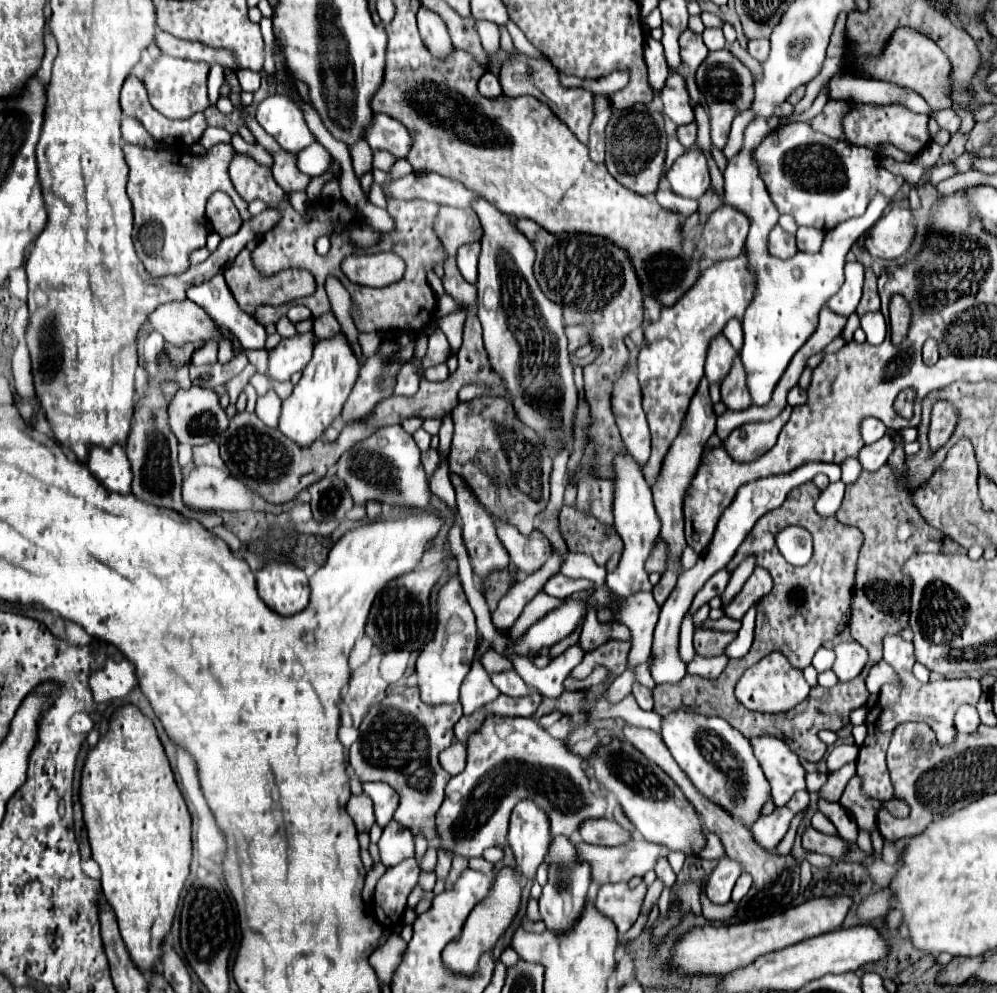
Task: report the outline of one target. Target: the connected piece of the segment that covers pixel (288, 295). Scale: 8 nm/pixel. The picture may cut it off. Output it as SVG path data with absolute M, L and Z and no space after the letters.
M243 250L239 252L239 256L233 260L233 264L223 272L225 280L227 280L227 286L231 288L237 304L241 306L241 310L245 310L247 314L253 314L255 308L259 304L271 304L271 306L279 306L279 304L285 304L285 302L291 302L291 300L297 300L297 298L303 298L303 296L309 296L313 290L315 290L315 280L309 272L303 272L303 270L297 270L297 268L291 268L291 270L283 270L271 278L263 278L255 272L255 266L251 264L251 252L249 250Z

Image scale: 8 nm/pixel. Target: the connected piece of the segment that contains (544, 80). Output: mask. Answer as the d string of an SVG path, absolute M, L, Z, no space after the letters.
M517 52L501 68L499 80L501 80L501 86L503 86L503 94L507 94L507 96L521 96L521 94L535 96L537 100L547 104L555 112L555 116L559 116L571 128L571 132L579 138L579 142L587 144L589 126L591 126L591 120L593 120L593 96L591 96L589 90L583 90L583 88L563 88L557 80L557 72L555 72L555 66L551 62L533 60L525 54Z

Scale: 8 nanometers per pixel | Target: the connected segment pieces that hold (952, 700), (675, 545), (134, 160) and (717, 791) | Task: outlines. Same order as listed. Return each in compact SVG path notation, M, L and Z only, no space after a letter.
M887 636L885 638L885 650L883 660L893 666L893 670L899 674L903 686L899 684L885 684L879 692L877 704L869 710L869 716L865 718L867 726L867 738L863 746L859 748L857 756L857 774L863 778L863 790L877 800L891 800L893 798L893 784L889 778L889 770L885 764L885 752L891 740L891 734L897 724L901 722L925 722L935 730L937 744L939 746L951 746L957 738L957 730L953 724L953 716L961 704L977 704L981 696L981 684L973 678L961 678L961 680L947 680L943 678L943 690L921 690L921 682L913 676L911 668L915 664L913 644L903 640L901 636Z
M703 378L699 382L699 388L689 404L687 416L683 420L683 428L679 432L679 436L675 438L661 474L659 474L657 482L652 487L653 501L661 521L660 538L667 544L669 550L669 558L667 558L667 569L662 574L663 581L653 588L653 596L659 605L662 605L669 596L669 592L675 588L675 580L678 579L679 572L681 572L681 554L687 546L685 536L683 536L683 492L687 490L687 484L691 482L691 476L695 476L695 468L699 466L701 454L703 454L703 444L709 440L709 436L715 432L715 420L717 414L713 410L713 402L709 398L709 382L707 378Z
M127 116L121 120L121 136L125 142L129 142L123 144L123 154L129 166L127 194L135 216L133 244L149 274L167 276L189 270L189 254L197 248L203 248L207 240L207 228L197 220L205 216L205 204L213 192L221 190L229 194L245 222L253 218L247 210L247 202L237 194L229 178L229 164L235 156L235 148L231 144L217 144L209 150L207 156L155 150L157 142L151 138L151 134L147 134L147 130L137 120Z
M679 710L663 718L661 736L679 768L705 798L721 806L743 826L753 826L759 820L761 808L771 796L771 786L753 754L751 742L739 730L719 716L701 716Z

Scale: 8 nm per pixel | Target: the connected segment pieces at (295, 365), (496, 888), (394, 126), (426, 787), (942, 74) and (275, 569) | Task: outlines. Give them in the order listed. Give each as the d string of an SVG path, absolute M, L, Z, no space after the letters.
M313 332L281 338L279 346L269 352L267 376L281 382L289 380L291 374L303 370L309 364L313 354L313 344L315 344Z
M503 868L503 870L499 870L495 874L493 890L491 890L489 900L485 900L479 906L475 906L475 910L469 914L469 918L467 918L467 922L463 926L461 938L455 944L447 946L445 952L443 952L443 960L445 960L445 964L451 970L455 970L459 974L475 974L477 972L479 956L483 952L489 952L495 946L495 942L509 928L513 916L519 910L519 900L521 900L519 880L521 880L521 874L517 870L511 870L511 868Z
M375 114L371 126L365 132L365 140L373 150L387 150L395 158L407 158L411 150L409 130L387 114Z
M407 688L401 694L385 696L373 706L359 726L359 738L349 748L349 766L359 774L361 782L383 780L401 796L395 820L407 826L413 834L425 834L429 844L437 844L435 814L443 804L445 786L451 774L437 760L439 752L453 744L453 726L463 716L461 704L429 706L421 700L419 688Z
M897 28L897 32L891 36L887 48L883 50L883 56L863 62L863 74L867 78L911 88L917 94L923 94L923 98L935 110L951 108L949 70L951 70L951 64L947 62L947 56L943 56L943 52L931 40L927 40L923 34L911 32L911 28Z
M267 562L257 570L259 598L277 614L291 616L309 604L309 582L303 570L289 562Z

